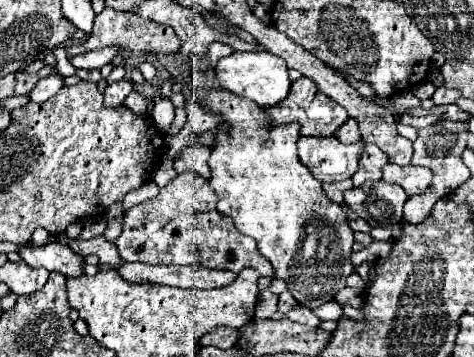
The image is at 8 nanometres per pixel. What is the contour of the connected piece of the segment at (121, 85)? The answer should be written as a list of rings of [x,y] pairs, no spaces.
[[[120,80],[120,82],[112,82],[106,86],[104,90],[104,106],[106,108],[116,108],[124,102],[124,98],[134,90],[134,84],[130,80]]]

